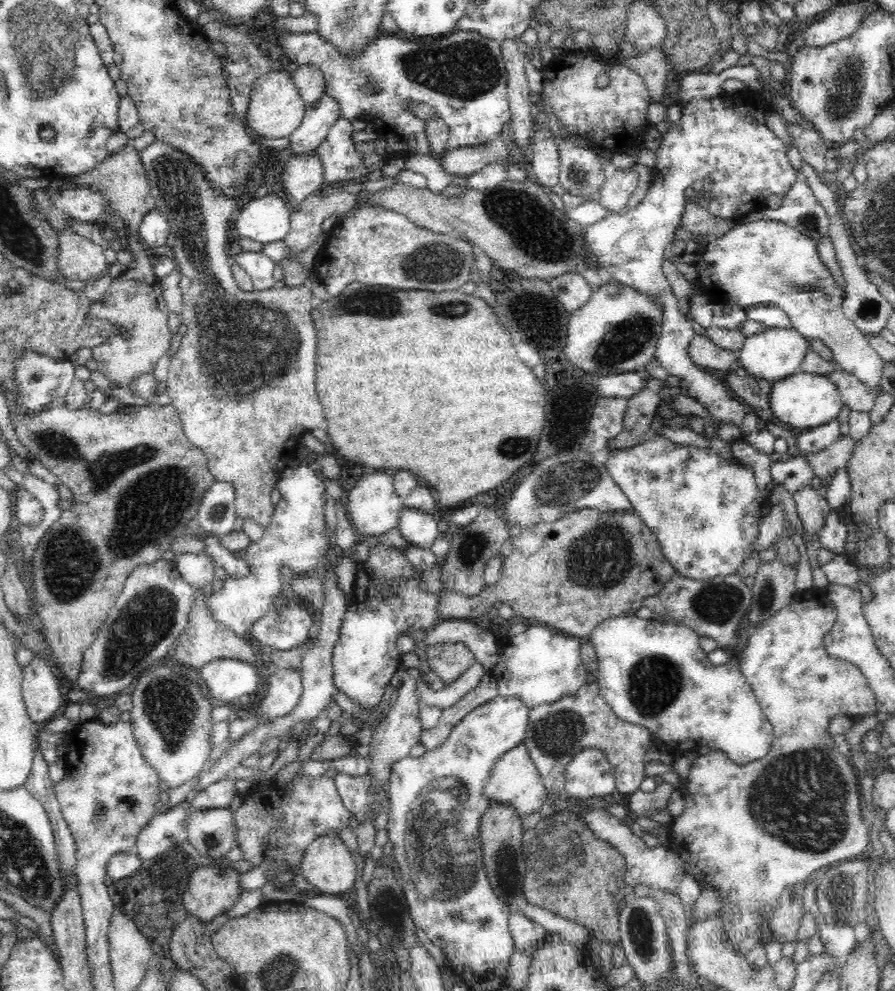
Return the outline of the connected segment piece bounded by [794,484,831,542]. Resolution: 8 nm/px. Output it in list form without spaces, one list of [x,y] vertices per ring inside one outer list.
[[[806,484],[794,494],[796,512],[802,521],[804,531],[814,541],[818,539],[818,532],[824,528],[826,517],[830,514],[830,505],[827,500],[817,494],[811,484]]]

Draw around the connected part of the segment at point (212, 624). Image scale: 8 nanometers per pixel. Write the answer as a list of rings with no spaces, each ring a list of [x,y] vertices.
[[[195,589],[193,594],[195,601],[189,614],[186,631],[176,643],[175,653],[173,654],[174,663],[179,666],[184,665],[188,666],[188,668],[198,669],[201,669],[209,662],[225,658],[257,664],[260,661],[260,657],[259,652],[254,650],[254,646],[250,646],[246,638],[237,636],[214,619],[210,607],[206,605],[206,591]]]

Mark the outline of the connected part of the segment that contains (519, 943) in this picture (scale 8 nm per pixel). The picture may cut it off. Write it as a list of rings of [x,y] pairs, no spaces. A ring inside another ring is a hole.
[[[520,911],[511,913],[509,929],[515,941],[515,950],[524,953],[534,951],[534,948],[549,934],[542,925],[526,917]]]

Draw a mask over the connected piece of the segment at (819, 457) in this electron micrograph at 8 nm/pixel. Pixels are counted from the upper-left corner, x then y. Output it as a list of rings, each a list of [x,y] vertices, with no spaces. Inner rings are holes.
[[[849,435],[841,436],[836,442],[820,450],[820,452],[806,453],[808,465],[812,467],[813,476],[818,476],[826,484],[838,468],[844,468],[852,456],[856,441]]]

